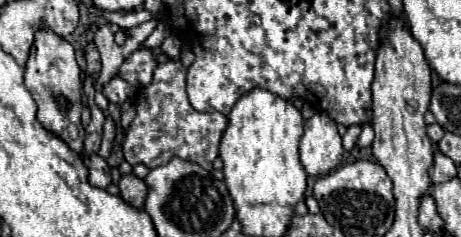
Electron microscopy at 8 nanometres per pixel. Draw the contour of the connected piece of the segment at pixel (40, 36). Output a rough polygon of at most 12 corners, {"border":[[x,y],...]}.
{"border":[[38,29],[24,85],[38,121],[82,153],[82,79],[70,41]]}

